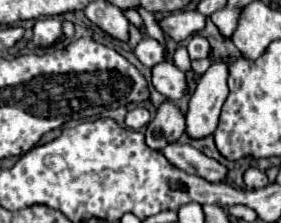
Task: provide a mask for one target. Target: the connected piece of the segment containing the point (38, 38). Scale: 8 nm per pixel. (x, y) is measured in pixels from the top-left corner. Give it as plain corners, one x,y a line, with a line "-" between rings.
57,17
39,19
35,23
35,27
33,27
33,43
39,45
39,47
53,45
61,35
63,35
63,31
61,31
61,19
57,19

